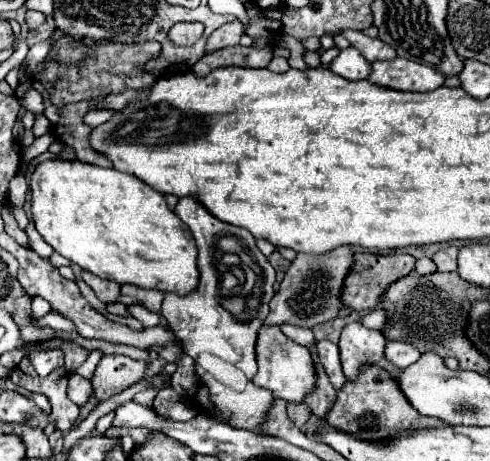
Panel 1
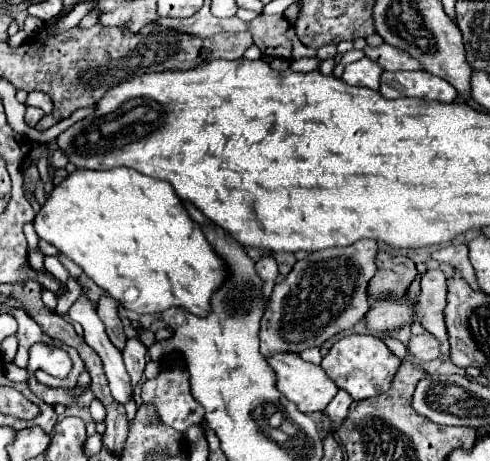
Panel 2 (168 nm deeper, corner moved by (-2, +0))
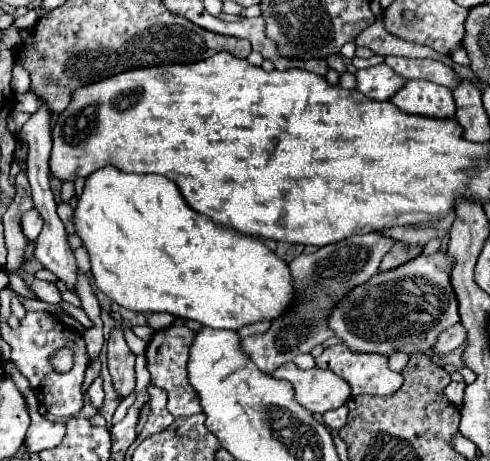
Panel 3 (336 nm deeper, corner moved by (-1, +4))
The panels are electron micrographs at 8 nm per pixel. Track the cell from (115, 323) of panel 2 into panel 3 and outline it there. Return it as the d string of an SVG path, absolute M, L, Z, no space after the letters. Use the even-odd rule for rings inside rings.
M114 329L108 339L108 369L112 375L112 385L118 397L128 397L136 389L136 375L134 375L134 353L128 349L124 341L124 333Z

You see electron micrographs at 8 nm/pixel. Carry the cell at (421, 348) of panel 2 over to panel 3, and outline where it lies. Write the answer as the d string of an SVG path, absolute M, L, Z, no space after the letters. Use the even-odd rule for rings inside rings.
M458 323L458 325L446 329L446 331L438 337L438 343L436 343L436 347L434 347L434 353L446 355L446 353L454 351L456 347L460 347L460 345L464 345L464 343L466 343L466 329L462 327L462 323Z

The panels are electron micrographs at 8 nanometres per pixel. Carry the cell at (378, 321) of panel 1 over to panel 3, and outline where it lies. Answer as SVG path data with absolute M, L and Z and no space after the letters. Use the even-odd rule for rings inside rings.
M394 353L394 355L390 355L390 369L396 371L396 373L402 373L404 367L406 367L406 363L408 363L408 359L410 359L410 355L406 355L406 353Z

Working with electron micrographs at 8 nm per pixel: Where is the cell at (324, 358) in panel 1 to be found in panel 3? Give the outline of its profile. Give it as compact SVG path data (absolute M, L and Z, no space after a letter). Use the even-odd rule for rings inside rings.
M338 407L338 411L324 413L322 419L330 429L342 429L346 425L346 415L348 415L348 407Z

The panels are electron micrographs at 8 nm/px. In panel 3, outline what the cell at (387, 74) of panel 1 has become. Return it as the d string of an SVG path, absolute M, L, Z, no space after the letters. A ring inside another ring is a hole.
M406 81L406 85L390 101L408 115L452 119L456 111L452 91L446 91L446 87L438 87L430 81Z

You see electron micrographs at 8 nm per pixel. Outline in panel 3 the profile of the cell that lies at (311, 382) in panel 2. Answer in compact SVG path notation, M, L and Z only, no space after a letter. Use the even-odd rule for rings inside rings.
M286 363L272 373L276 379L286 379L294 385L296 399L312 413L326 413L342 407L350 399L350 385L338 379L332 371L308 369L302 371L294 363Z

